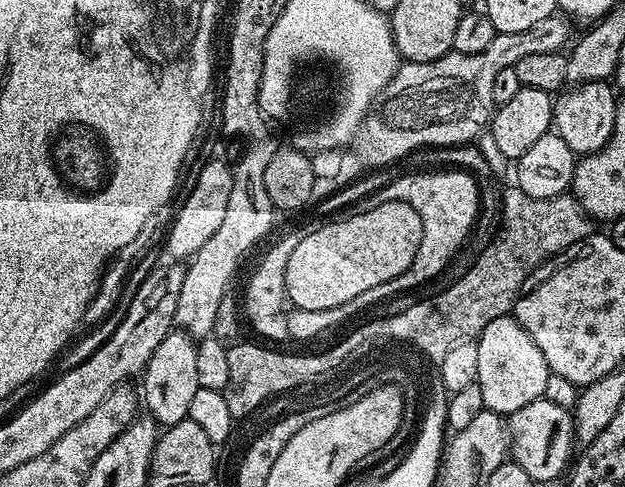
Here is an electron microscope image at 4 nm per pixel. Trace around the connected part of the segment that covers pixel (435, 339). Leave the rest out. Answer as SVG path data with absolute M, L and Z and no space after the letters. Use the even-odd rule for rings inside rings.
M505 188L500 207L500 228L488 245L488 252L476 254L476 262L454 283L452 307L432 313L432 321L424 321L424 329L416 329L416 333L420 331L418 343L432 357L440 357L445 356L450 347L458 347L458 343L475 341L493 319L507 317L513 312L516 298L529 284L528 276L543 261L550 260L555 253L566 252L579 241L587 242L594 233L592 225L593 218L571 195L530 199L530 195L521 189Z

